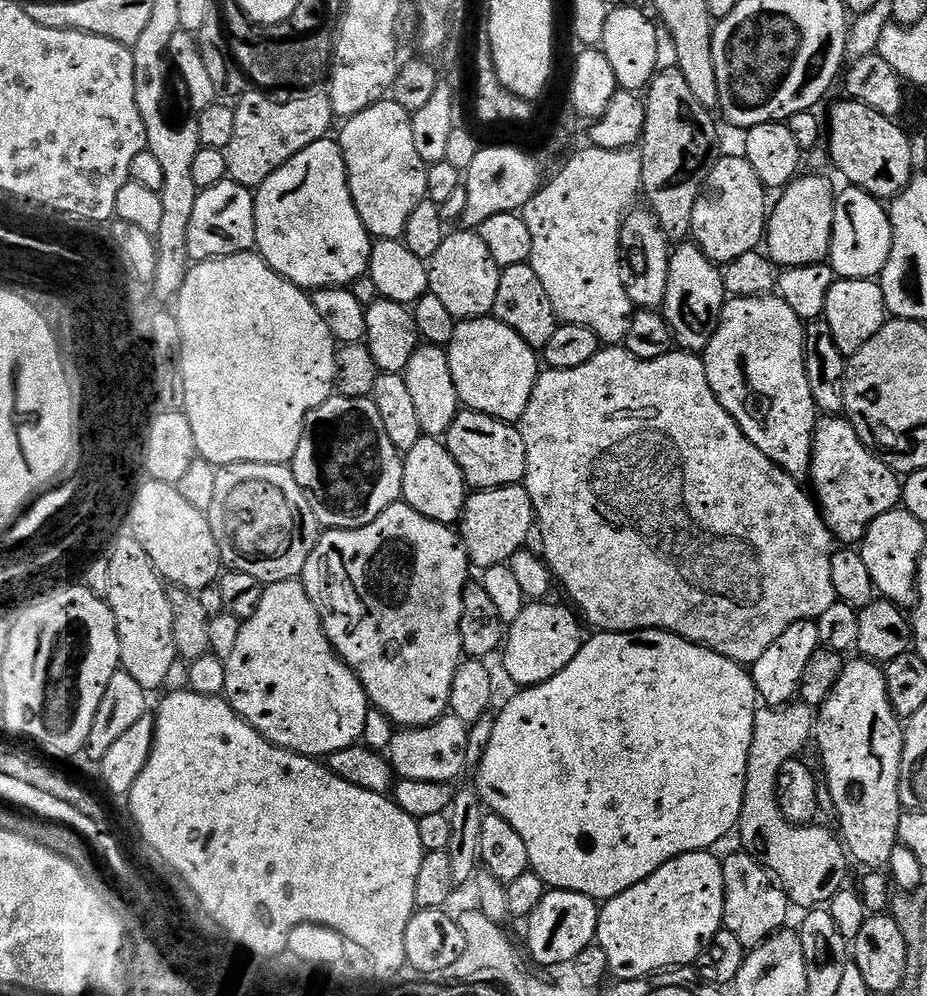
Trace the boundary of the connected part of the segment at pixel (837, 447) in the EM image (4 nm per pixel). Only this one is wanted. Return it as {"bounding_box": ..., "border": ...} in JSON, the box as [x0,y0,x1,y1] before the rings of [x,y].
{"bounding_box":[811,414,902,546],"border":[[[824,414],[816,421],[812,435],[811,484],[826,526],[844,546],[859,545],[870,522],[897,508],[902,500],[901,477],[864,445],[851,422],[840,414]]]}

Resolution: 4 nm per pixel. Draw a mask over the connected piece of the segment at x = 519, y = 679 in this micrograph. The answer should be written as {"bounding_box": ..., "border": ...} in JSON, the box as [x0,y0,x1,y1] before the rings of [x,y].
{"bounding_box":[502,603,586,689],"border":[[[525,603],[522,614],[518,614],[518,618],[514,618],[514,622],[507,625],[506,628],[506,639],[502,645],[504,672],[514,683],[520,684],[516,686],[521,689],[533,688],[535,684],[546,682],[550,678],[554,678],[554,674],[558,674],[566,666],[570,666],[570,662],[574,662],[578,650],[586,639],[586,632],[580,629],[580,624],[582,625],[581,617],[571,607],[568,607],[568,609],[563,608],[560,604],[548,603]]]}

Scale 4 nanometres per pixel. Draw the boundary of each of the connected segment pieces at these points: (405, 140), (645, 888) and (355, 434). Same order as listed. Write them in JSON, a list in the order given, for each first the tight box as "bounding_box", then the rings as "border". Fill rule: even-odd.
[{"bounding_box":[338,98,428,240],"border":[[[391,98],[379,100],[366,110],[347,117],[343,121],[344,129],[338,135],[338,143],[344,161],[350,194],[354,198],[354,206],[358,210],[358,218],[362,218],[362,226],[366,226],[369,236],[376,240],[399,240],[404,235],[406,222],[410,222],[410,214],[427,197],[428,165],[418,158],[418,150],[414,147],[414,130],[412,129],[412,113]]]},{"bounding_box":[595,851,724,980],"border":[[[711,851],[687,852],[666,862],[650,878],[630,886],[613,900],[603,901],[598,918],[595,943],[606,952],[609,973],[616,980],[642,980],[663,968],[695,965],[696,960],[712,940],[712,935],[724,927],[724,865],[721,857]]]},{"bounding_box":[290,394,402,530],"border":[[[333,394],[315,408],[304,420],[304,433],[290,467],[298,486],[302,486],[306,494],[306,502],[310,502],[310,510],[314,510],[314,518],[324,530],[366,526],[402,497],[402,453],[390,442],[378,406],[366,396],[350,398]]]}]

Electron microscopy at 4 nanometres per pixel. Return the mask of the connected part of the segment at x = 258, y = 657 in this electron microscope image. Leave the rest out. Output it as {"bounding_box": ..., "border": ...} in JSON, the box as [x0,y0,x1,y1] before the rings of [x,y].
{"bounding_box":[223,579,370,758],"border":[[[299,579],[283,580],[277,584],[270,584],[265,587],[262,594],[262,602],[258,604],[258,610],[248,620],[240,625],[238,643],[234,645],[234,651],[230,653],[230,658],[223,661],[225,666],[225,688],[223,695],[226,697],[228,705],[250,725],[255,732],[265,736],[272,744],[277,744],[280,748],[285,748],[288,752],[297,752],[299,756],[311,756],[313,758],[327,758],[336,751],[346,750],[352,745],[361,743],[363,727],[366,726],[366,716],[370,709],[368,695],[362,686],[362,682],[354,674],[354,670],[344,661],[333,648],[328,635],[324,633],[324,624],[320,620],[318,610],[314,602],[310,602],[310,594],[306,594],[303,583]]]}

